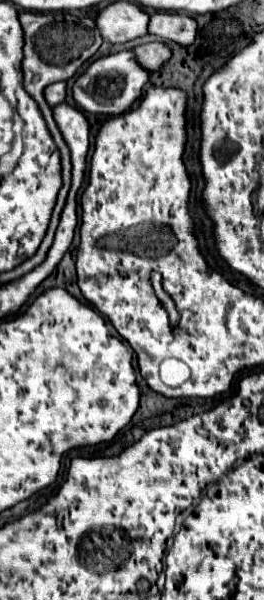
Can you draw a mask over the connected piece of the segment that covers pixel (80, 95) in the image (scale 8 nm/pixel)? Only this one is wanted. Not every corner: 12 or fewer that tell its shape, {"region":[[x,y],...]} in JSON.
{"region":[[133,51],[101,57],[75,81],[83,111],[121,115],[151,73]]}

